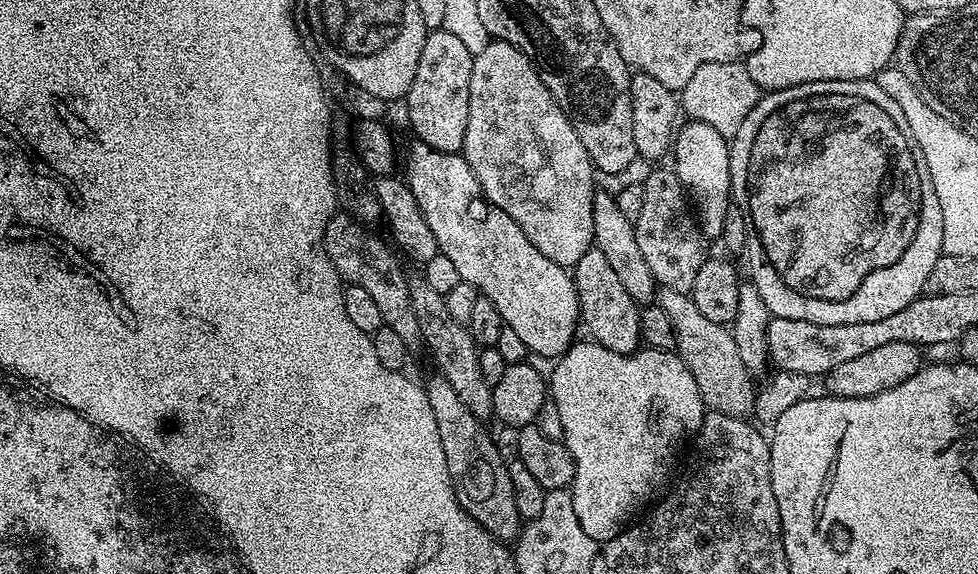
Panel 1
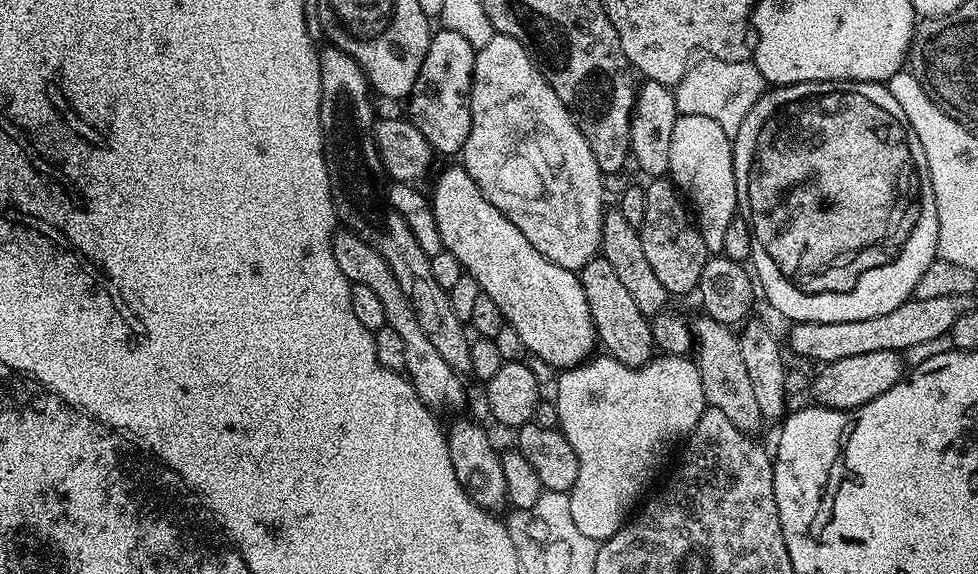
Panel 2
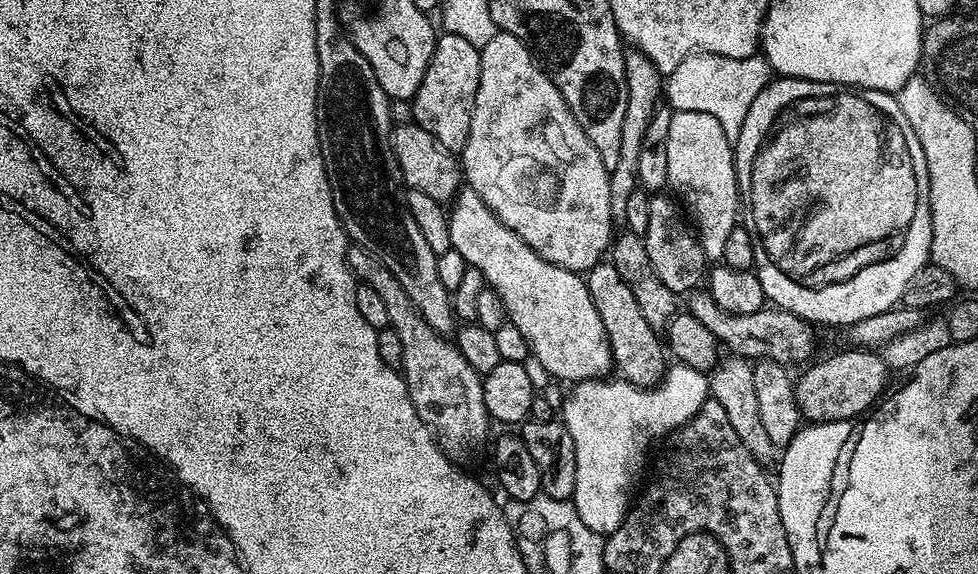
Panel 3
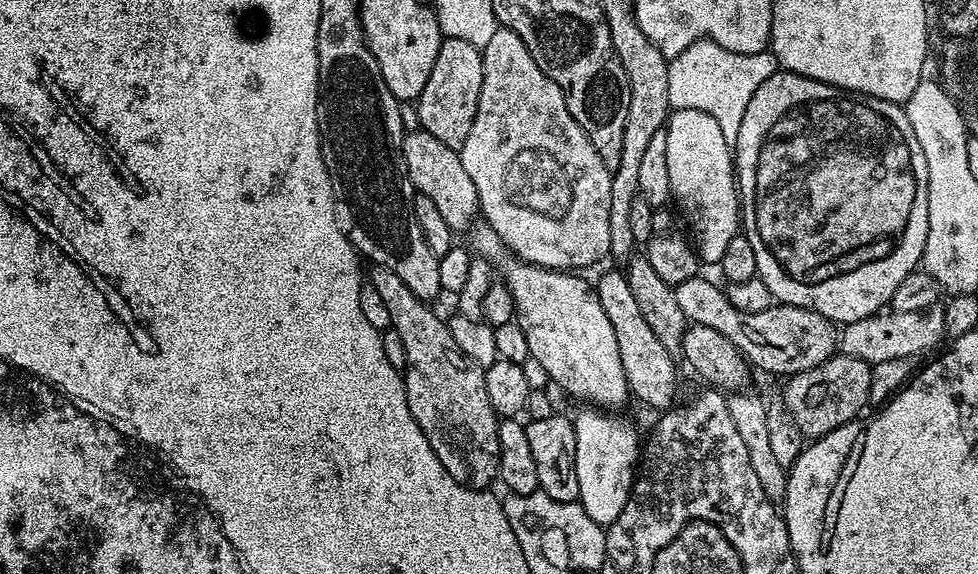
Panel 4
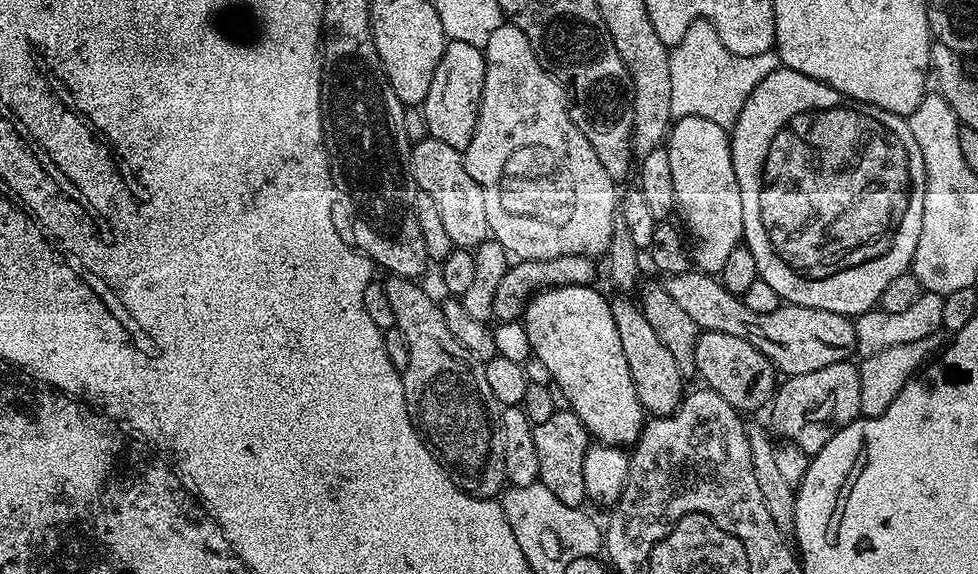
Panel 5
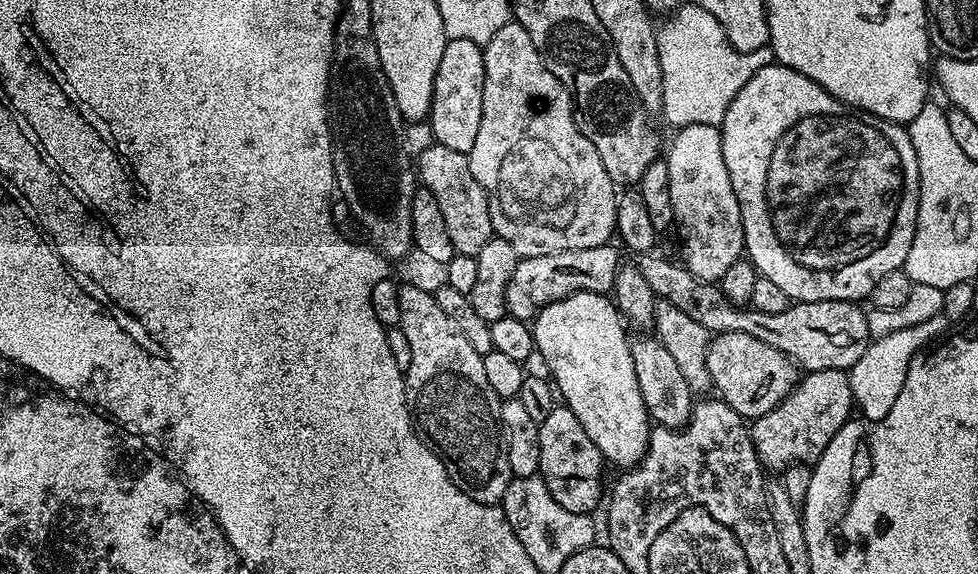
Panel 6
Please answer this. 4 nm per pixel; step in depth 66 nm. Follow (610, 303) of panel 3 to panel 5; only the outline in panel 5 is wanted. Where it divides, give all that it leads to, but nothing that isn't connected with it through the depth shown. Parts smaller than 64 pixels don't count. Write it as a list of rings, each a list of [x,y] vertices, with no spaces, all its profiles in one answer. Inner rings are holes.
[[[616,298],[611,301],[614,326],[618,326],[618,338],[622,338],[622,350],[626,354],[626,366],[630,366],[630,378],[638,394],[640,404],[649,417],[668,416],[686,395],[686,378],[678,370],[678,362],[670,350],[662,346],[662,338],[654,334],[654,326],[646,322],[639,303],[632,298]]]

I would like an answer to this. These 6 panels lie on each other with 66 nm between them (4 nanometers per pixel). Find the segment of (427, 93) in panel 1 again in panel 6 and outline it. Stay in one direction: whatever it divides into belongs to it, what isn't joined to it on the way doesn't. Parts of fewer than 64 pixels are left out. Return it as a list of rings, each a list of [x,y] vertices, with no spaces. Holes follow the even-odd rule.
[[[466,38],[449,39],[446,50],[442,50],[442,62],[438,62],[438,74],[434,78],[432,91],[432,108],[428,111],[426,123],[432,127],[432,138],[435,143],[447,146],[467,154],[474,146],[478,134],[478,125],[482,123],[482,90],[484,89],[484,49]]]

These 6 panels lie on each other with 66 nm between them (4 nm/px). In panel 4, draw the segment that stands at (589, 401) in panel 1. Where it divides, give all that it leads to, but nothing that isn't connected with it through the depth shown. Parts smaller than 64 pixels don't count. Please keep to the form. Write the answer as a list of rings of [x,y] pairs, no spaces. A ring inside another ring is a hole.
[[[584,406],[577,416],[574,416],[576,426],[576,473],[578,474],[578,503],[602,526],[607,526],[622,514],[626,502],[632,493],[632,482],[638,475],[638,461],[642,456],[642,436],[636,433],[632,424],[627,424],[620,414],[608,410],[597,410],[592,406]]]

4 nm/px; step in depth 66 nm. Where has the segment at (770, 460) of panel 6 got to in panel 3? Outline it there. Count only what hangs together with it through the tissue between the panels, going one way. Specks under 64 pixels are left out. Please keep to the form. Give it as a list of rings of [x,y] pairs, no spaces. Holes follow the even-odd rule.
[[[855,346],[847,349],[849,352],[836,352],[825,360],[817,359],[803,369],[800,380],[795,381],[796,405],[800,407],[800,415],[805,421],[825,424],[835,420],[856,420],[863,417],[881,399],[885,391],[884,383],[888,380],[890,369],[884,363],[884,357],[879,351],[865,350]]]

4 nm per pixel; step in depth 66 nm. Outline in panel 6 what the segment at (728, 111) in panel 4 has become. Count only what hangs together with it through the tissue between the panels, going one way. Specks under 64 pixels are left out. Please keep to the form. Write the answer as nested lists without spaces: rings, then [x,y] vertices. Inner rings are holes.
[[[695,2],[681,3],[669,16],[672,17],[656,29],[658,62],[662,62],[662,117],[676,130],[695,124],[719,126],[738,90],[762,66],[773,63],[771,47],[740,52],[726,38],[718,18]]]

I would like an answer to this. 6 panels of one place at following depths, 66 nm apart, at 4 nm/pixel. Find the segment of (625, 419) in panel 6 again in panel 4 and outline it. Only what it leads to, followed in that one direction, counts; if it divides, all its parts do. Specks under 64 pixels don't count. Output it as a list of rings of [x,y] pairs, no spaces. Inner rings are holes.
[[[512,262],[516,264],[512,264],[508,268],[508,273],[505,274],[505,276],[502,276],[503,283],[507,284],[508,289],[510,290],[512,294],[512,306],[514,309],[514,320],[515,323],[518,323],[522,326],[522,334],[526,334],[526,343],[530,346],[530,357],[534,361],[536,360],[536,364],[538,367],[541,368],[542,371],[545,372],[546,375],[549,376],[550,379],[553,380],[554,383],[557,384],[558,387],[561,388],[564,392],[569,392],[570,395],[573,396],[576,400],[584,400],[580,402],[587,402],[589,405],[592,406],[599,406],[601,409],[604,410],[620,410],[620,407],[623,406],[624,403],[627,402],[627,400],[630,400],[630,393],[628,391],[628,383],[626,382],[626,370],[622,370],[622,358],[618,354],[618,338],[614,338],[614,326],[610,326],[610,318],[606,318],[606,310],[602,310],[602,302],[598,302],[598,298],[596,297],[593,285],[591,283],[587,284],[586,281],[583,280],[583,275],[580,274],[573,274],[571,271],[568,270],[549,270],[547,268],[540,268],[537,264],[525,264],[523,262]]]

